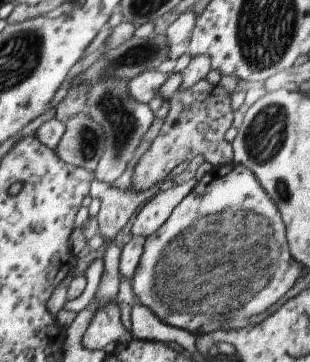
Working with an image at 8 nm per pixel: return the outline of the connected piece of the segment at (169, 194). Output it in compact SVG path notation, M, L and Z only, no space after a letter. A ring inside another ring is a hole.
M193 177L181 185L168 184L159 195L149 199L135 217L131 227L133 236L148 238L155 233L169 219L177 204L191 193L197 182L197 179Z

